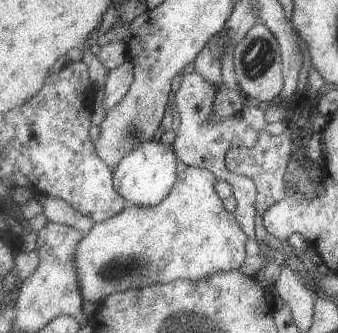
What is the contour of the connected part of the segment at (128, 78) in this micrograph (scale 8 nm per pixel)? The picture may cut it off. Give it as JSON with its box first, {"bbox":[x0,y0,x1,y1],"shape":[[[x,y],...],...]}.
{"bbox":[103,59,134,113],"shape":[[[128,59],[118,68],[111,70],[104,87],[103,109],[106,113],[114,108],[131,89],[134,82],[134,63]]]}

